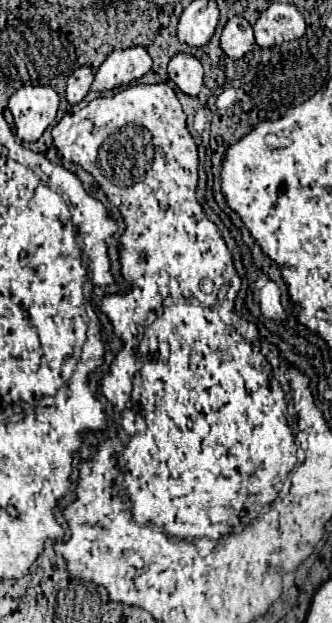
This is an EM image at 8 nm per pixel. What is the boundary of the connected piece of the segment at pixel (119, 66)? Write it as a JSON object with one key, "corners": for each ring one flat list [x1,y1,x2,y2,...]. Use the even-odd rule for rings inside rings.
{"corners":[[144,47,118,49,108,55,108,59,100,65,94,75,92,91,110,91,114,87,130,85,140,79,152,67,152,57]]}

